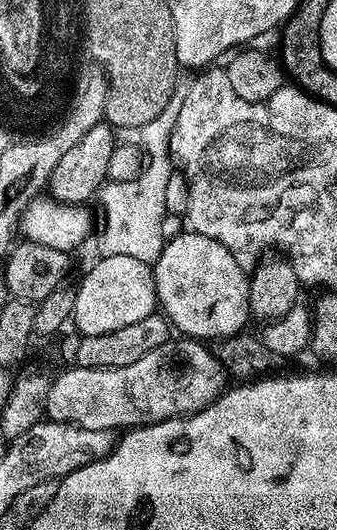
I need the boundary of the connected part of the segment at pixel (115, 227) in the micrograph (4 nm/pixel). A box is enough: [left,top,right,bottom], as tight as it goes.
[97,185,166,265]

